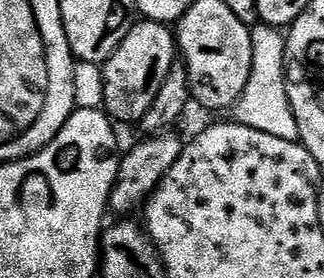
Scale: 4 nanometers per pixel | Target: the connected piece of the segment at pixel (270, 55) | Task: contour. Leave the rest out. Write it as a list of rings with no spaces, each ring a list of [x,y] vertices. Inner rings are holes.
[[[261,23],[251,28],[253,47],[253,73],[249,76],[244,95],[232,110],[233,120],[244,127],[264,131],[264,135],[276,135],[276,139],[298,141],[298,120],[290,106],[286,83],[285,36],[271,25]]]

